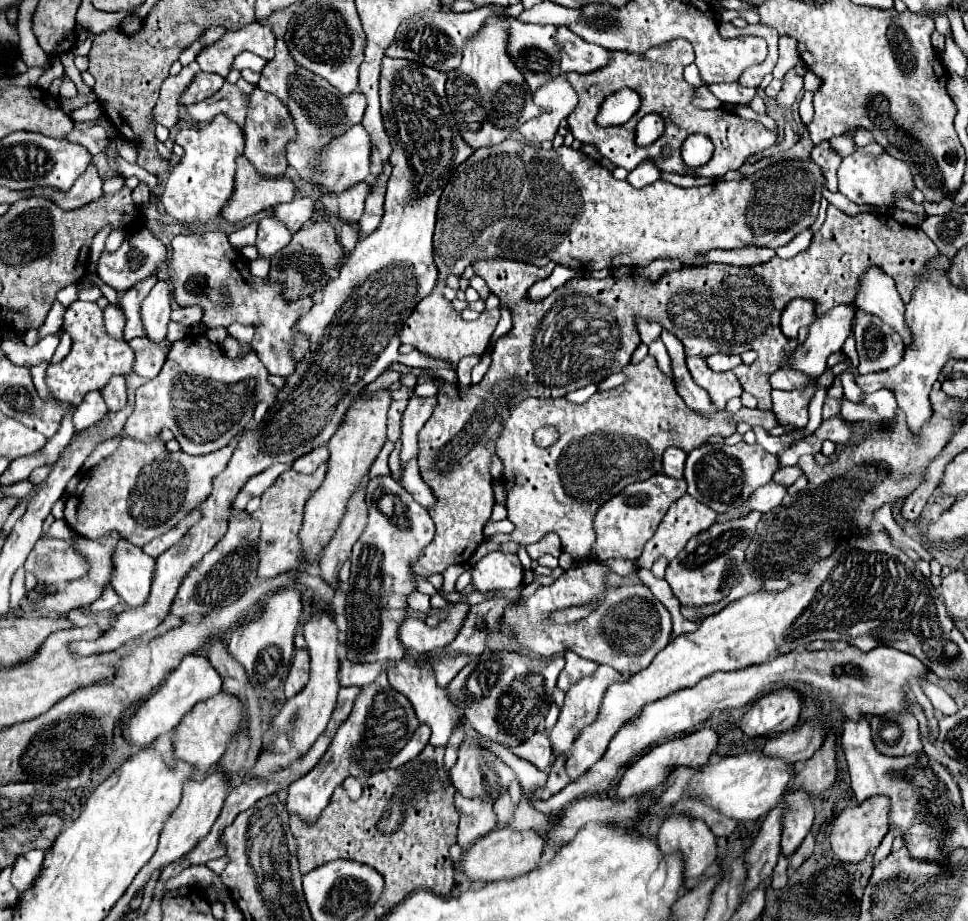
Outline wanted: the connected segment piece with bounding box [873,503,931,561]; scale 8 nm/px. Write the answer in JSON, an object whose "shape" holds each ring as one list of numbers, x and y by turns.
{"shape":[[885,503,876,510,873,514,873,520,882,528,884,528,891,538,893,538,897,545,905,550,907,547,911,549,915,549,915,551,919,551,919,555,923,557,923,559,927,559,927,561,931,561,931,555,925,551,925,549,921,549,921,545,917,543,915,540,908,537,901,527,897,524,892,514,892,503]]}

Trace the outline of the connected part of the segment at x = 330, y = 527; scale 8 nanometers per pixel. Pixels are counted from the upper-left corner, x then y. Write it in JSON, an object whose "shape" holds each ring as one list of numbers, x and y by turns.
{"shape":[[383,389,383,391,375,393,373,399,369,399,369,401,353,403,353,407,345,415,345,421,339,425,335,435,329,439,329,443,327,443,329,453,331,453,329,471,325,475,323,485,317,489,317,493,313,493,313,497,305,505,301,541,303,541,305,555,307,555,307,563,313,563,321,555,323,547,331,541,331,537,341,521,341,513,345,513,345,505,347,505,349,497,353,495,353,489,357,489,357,485,361,485,361,481,367,479,367,471,369,471,371,463,375,461,383,443,387,441,385,425,387,425,389,401,391,401,391,393,387,389]]}

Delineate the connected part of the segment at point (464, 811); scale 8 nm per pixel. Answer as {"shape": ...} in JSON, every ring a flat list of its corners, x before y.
{"shape":[[455,793,455,805,461,813,459,823,459,841,457,845,467,851,477,839,491,833,497,825,493,805,479,799,465,799,461,793]]}

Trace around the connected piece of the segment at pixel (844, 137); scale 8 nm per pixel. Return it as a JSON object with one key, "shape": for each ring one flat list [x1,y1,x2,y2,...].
{"shape":[[847,130,843,134,832,137,829,141,832,148,841,155,846,157,851,155,857,148,857,145,853,142,853,133,855,130]]}

